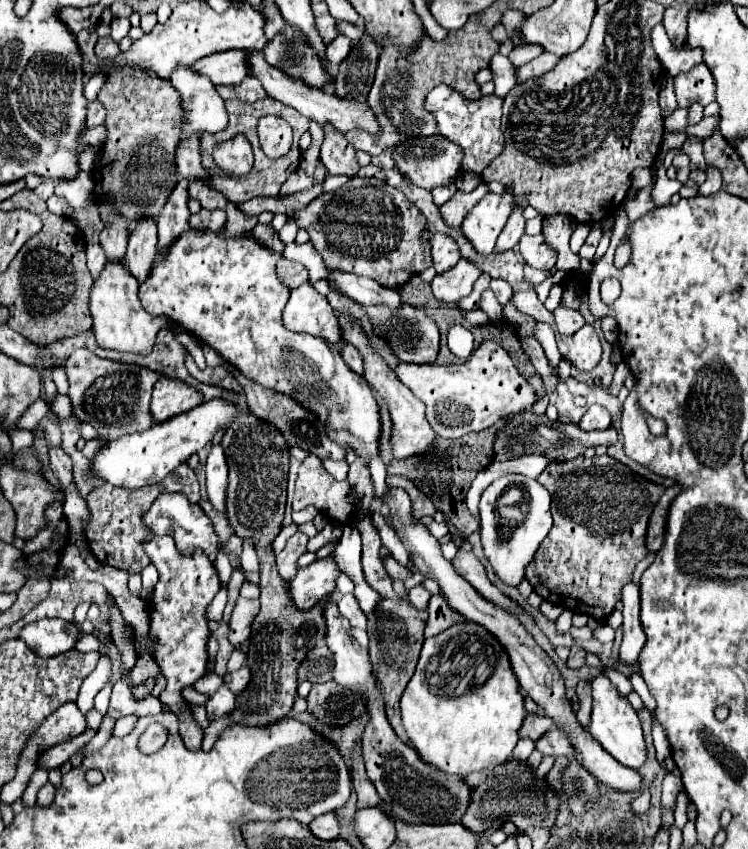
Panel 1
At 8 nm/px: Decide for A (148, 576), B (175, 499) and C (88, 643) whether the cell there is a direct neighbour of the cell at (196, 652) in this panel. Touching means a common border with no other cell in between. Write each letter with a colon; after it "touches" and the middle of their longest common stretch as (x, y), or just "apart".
A: touches (157, 572)
B: touches (180, 552)
C: apart

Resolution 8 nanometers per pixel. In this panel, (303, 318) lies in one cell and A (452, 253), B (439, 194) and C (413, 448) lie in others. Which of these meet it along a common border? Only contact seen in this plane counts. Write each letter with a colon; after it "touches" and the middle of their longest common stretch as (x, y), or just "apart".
A: apart
B: apart
C: touches (339, 325)

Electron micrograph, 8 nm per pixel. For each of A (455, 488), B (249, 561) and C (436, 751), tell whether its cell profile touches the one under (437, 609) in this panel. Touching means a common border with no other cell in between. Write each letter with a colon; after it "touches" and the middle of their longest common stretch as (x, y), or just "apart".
A: apart
B: apart
C: touches (445, 629)

